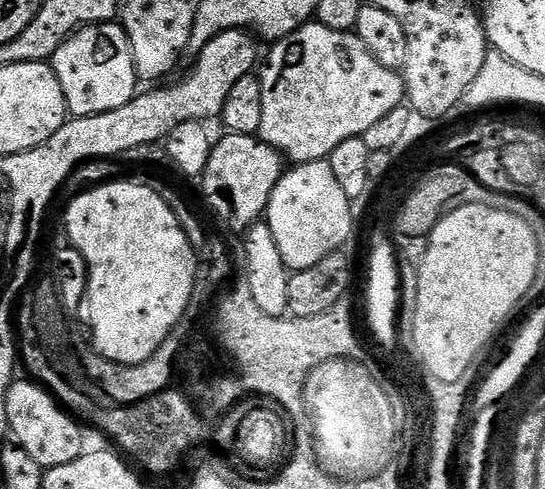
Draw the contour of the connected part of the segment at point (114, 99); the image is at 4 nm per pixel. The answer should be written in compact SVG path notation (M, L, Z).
M117 23L86 25L78 29L57 48L51 64L73 117L115 111L115 107L123 107L123 103L130 101L139 89L129 36Z

